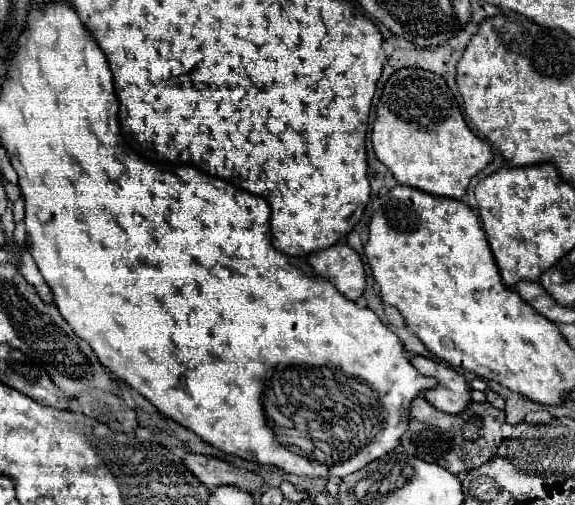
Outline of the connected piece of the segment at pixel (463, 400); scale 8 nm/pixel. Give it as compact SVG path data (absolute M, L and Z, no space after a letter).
M412 357L410 361L418 369L418 373L436 377L440 381L436 389L424 393L424 397L436 409L440 409L444 413L452 413L452 415L468 409L468 405L472 403L470 385L460 373L456 373L452 367L446 367L444 363L436 363L426 357Z

